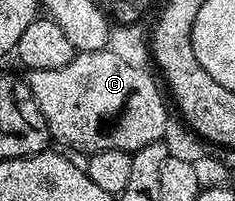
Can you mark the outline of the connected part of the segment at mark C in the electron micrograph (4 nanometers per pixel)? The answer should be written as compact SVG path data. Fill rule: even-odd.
M106 49L102 51L80 51L61 69L41 69L26 76L33 97L39 102L41 113L51 131L52 140L57 144L68 143L82 153L100 151L101 149L121 149L134 152L145 145L160 142L165 133L169 118L167 103L155 84L156 76L139 74L135 68L120 62L120 57Z

